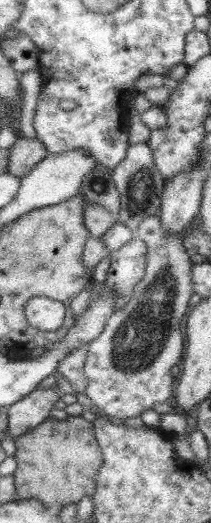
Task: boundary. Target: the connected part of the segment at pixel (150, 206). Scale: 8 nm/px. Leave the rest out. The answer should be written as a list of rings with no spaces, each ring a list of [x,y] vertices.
[[[147,143],[129,145],[126,156],[112,169],[112,172],[120,197],[118,220],[135,234],[140,222],[148,215],[158,216],[165,180],[154,164],[154,155]]]

